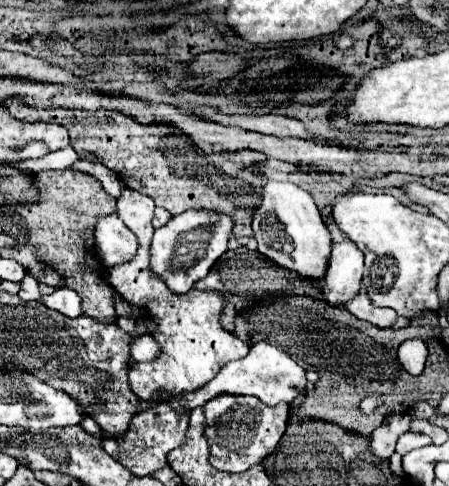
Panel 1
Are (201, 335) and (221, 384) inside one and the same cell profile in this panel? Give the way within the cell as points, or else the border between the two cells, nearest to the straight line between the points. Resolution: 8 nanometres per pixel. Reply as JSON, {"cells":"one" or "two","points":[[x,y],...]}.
{"cells":"two","points":[[156,402],[157,397],[162,395],[185,394],[205,386],[211,379],[216,377],[222,366],[247,356],[251,347]]}

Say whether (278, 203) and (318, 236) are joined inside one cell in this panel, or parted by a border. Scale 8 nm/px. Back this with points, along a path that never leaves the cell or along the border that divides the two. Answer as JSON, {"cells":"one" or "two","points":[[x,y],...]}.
{"cells":"one","points":[[295,226]]}

